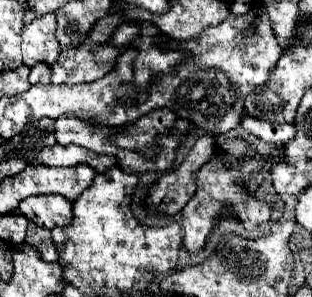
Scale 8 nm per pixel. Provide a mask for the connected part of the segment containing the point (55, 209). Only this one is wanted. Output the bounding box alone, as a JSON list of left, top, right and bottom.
[19,194,73,230]

